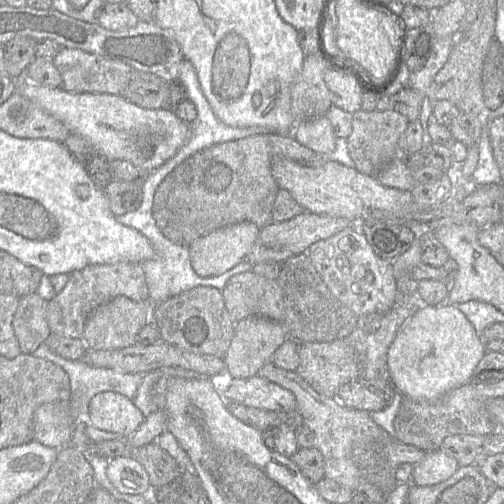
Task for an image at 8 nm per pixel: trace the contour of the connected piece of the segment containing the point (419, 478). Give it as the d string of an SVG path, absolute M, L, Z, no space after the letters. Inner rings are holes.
M443 450L430 451L414 465L411 483L418 486L435 485L449 479L459 467L457 460Z

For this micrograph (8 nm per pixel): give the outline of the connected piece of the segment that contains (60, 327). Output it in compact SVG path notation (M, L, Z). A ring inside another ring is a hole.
M121 261L114 264L88 265L69 275L65 287L48 302L47 323L51 334L82 338L87 319L100 305L117 296L147 302L149 290L141 263Z

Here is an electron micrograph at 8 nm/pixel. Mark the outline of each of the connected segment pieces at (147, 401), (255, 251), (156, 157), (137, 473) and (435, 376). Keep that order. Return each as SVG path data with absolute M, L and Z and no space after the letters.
M164 367L145 374L133 403L149 417L153 412L163 407L164 392L170 380L176 378L197 378L196 372L180 367Z
M304 211L291 219L282 222L273 222L263 227L252 249L245 257L245 261L253 264L253 266L262 262L283 262L294 255L307 252L313 243L329 238L353 224L352 221L344 218Z
M26 78L16 80L20 92L43 110L63 122L71 133L92 143L109 160L127 160L140 169L153 172L170 160L189 140L190 124L167 109L146 109L122 95L108 93L72 93L62 87L50 88Z
M120 456L109 461L107 477L123 494L149 494L149 476L144 467L134 458Z
M454 304L423 305L397 333L387 353L388 379L395 390L419 401L434 402L472 380L474 370L487 352L486 343L473 324Z

